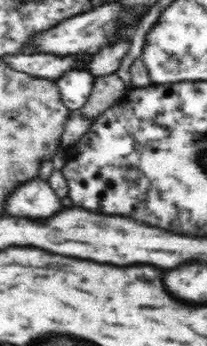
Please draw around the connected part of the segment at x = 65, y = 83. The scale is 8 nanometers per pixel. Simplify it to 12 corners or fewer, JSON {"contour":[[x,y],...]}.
{"contour":[[74,69],[57,80],[64,105],[78,110],[93,74]]}

